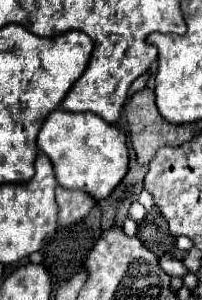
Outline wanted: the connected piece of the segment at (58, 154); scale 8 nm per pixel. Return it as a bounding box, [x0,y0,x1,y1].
[36,111,128,201]

